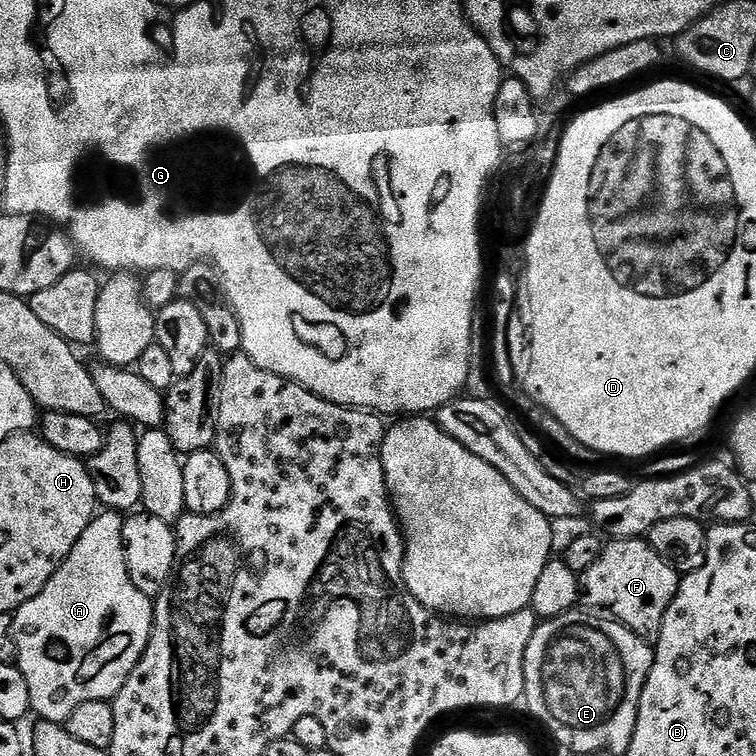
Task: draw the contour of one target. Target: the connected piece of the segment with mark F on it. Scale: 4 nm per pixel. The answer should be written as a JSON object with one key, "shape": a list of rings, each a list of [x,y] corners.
{"shape":[[[647,539],[612,540],[605,543],[598,562],[580,576],[582,604],[585,609],[607,614],[644,640],[654,642],[660,637],[664,615],[670,602],[674,602],[681,579],[681,573],[662,562]]]}

